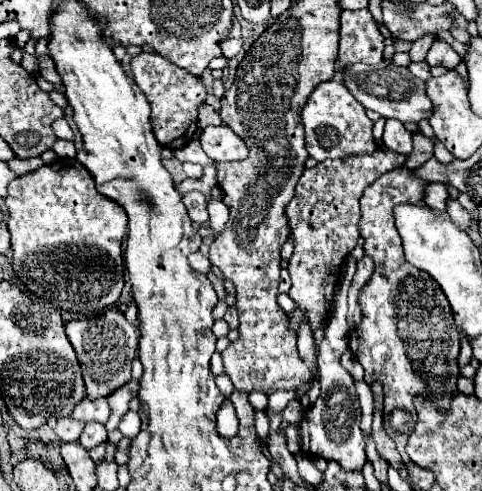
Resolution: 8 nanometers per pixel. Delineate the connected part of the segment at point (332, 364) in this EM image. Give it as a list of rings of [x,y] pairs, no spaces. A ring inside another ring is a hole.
[[[352,255],[344,261],[344,277],[334,293],[332,303],[332,315],[328,319],[326,335],[320,343],[318,353],[318,369],[320,369],[320,385],[322,393],[320,397],[306,409],[304,421],[302,421],[302,453],[324,457],[326,461],[336,461],[344,471],[362,471],[366,463],[364,453],[364,439],[360,431],[360,403],[354,389],[354,379],[350,373],[340,365],[340,353],[348,349],[348,323],[346,323],[346,311],[348,311],[348,287],[352,283],[352,277],[356,273],[356,259]]]

